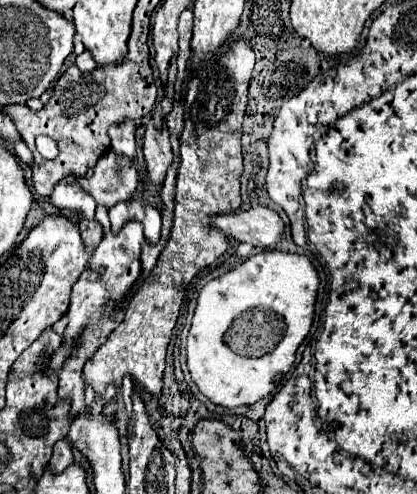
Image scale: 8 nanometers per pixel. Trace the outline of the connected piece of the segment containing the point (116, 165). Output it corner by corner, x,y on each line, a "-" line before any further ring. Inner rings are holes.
113,150
103,154
95,164
93,176
75,180
83,192
91,194
99,206
111,208
117,202
127,202
137,188
137,170
125,156
117,156

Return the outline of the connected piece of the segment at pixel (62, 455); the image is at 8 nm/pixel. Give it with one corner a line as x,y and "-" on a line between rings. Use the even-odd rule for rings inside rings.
59,440
53,448
53,456
49,460
49,468
53,474
61,474
69,464
73,464
73,454
71,454
71,446
67,444
67,440

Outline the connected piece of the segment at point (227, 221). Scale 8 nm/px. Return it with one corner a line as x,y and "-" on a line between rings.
253,206
245,212
221,214
215,218
215,226
227,234
237,238
239,242
247,242
255,248
271,248
283,236
283,220
277,212
265,206

